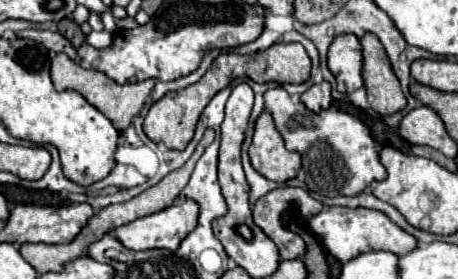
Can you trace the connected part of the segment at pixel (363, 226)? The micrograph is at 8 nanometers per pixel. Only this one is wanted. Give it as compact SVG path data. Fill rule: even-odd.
M325 207L321 213L307 219L307 225L315 235L321 237L325 249L341 263L367 253L367 251L391 251L395 255L405 255L417 247L417 239L397 227L385 213L373 209L349 209L349 207Z

